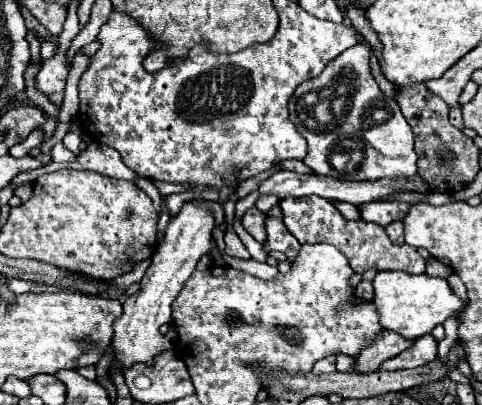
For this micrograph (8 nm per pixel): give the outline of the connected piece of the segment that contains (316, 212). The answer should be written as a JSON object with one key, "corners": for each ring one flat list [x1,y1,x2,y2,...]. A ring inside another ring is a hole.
{"corners":[[308,196,308,198,284,198,280,200,280,208,284,214,284,226,286,230,300,242,300,244,316,244,326,242,336,246,350,262,350,268,354,272,366,272,370,268,378,270,402,270,408,274,422,274,426,260,418,254,414,246,408,244,392,244,386,230,382,226,376,226,372,222,364,220,348,220,344,218,328,200]]}

